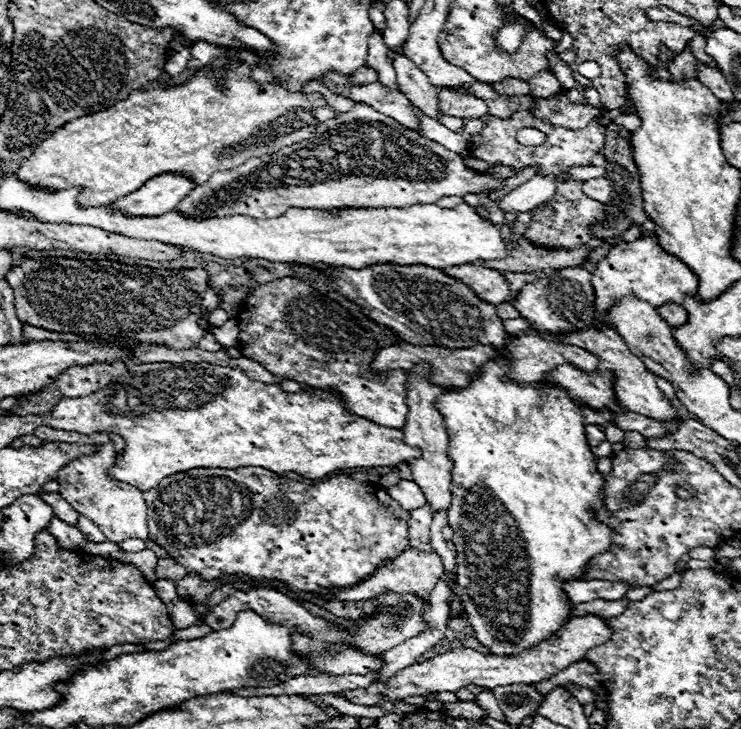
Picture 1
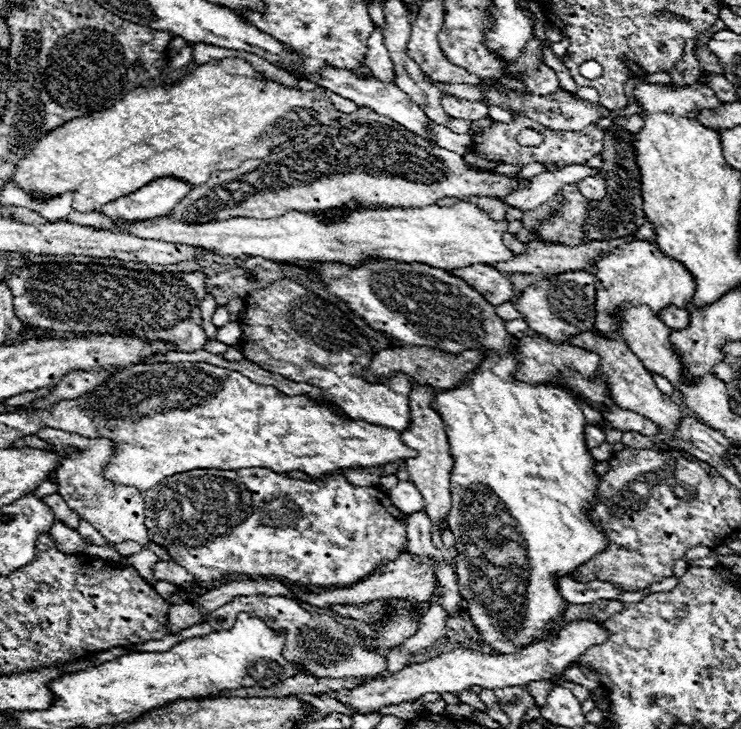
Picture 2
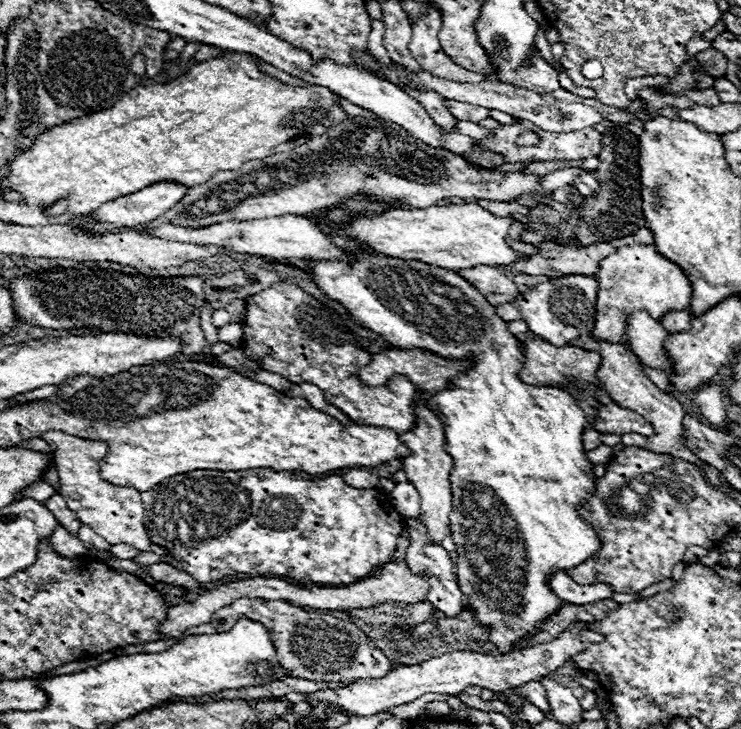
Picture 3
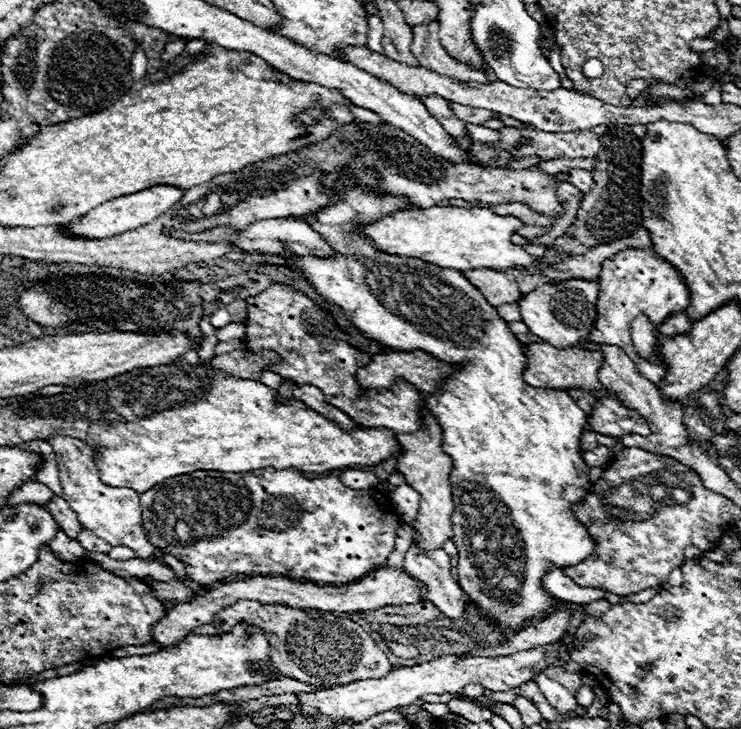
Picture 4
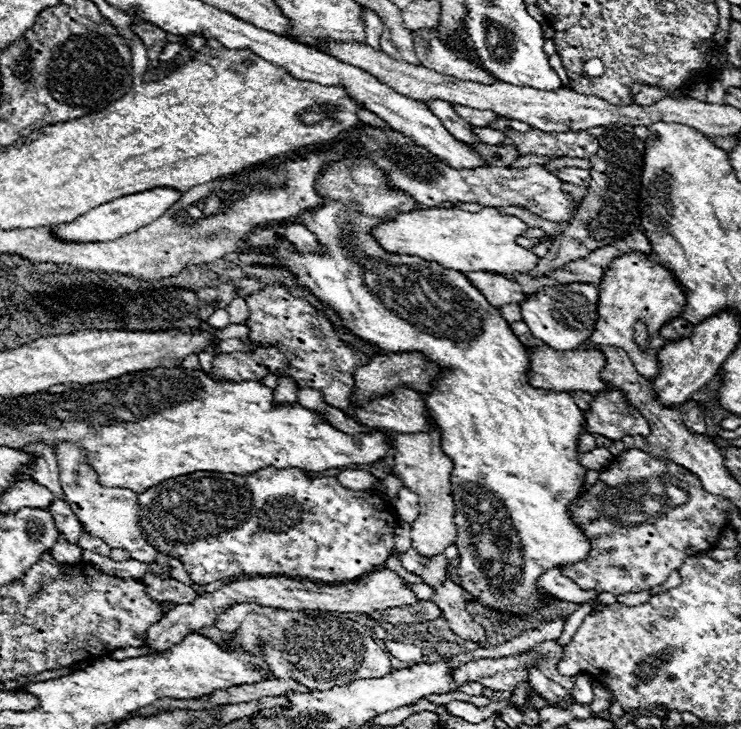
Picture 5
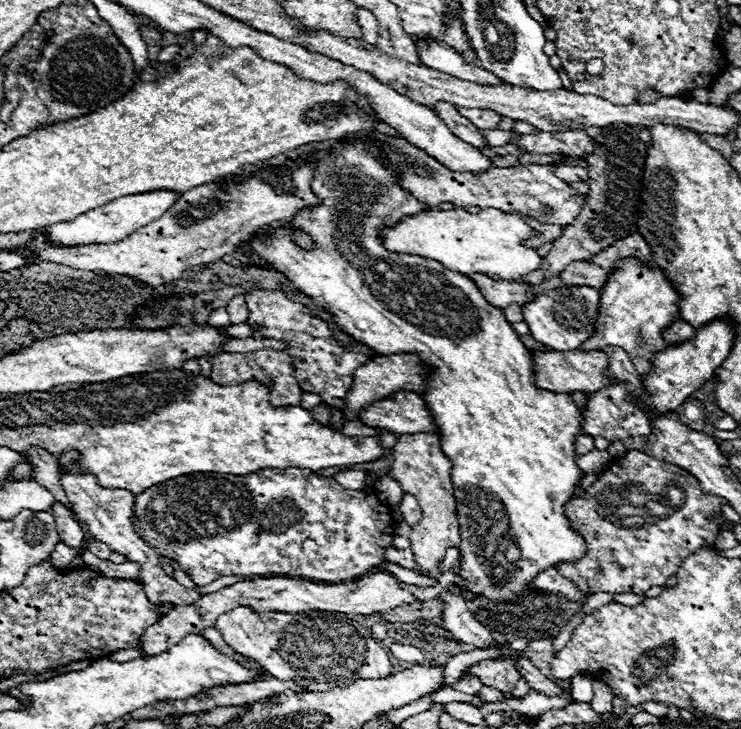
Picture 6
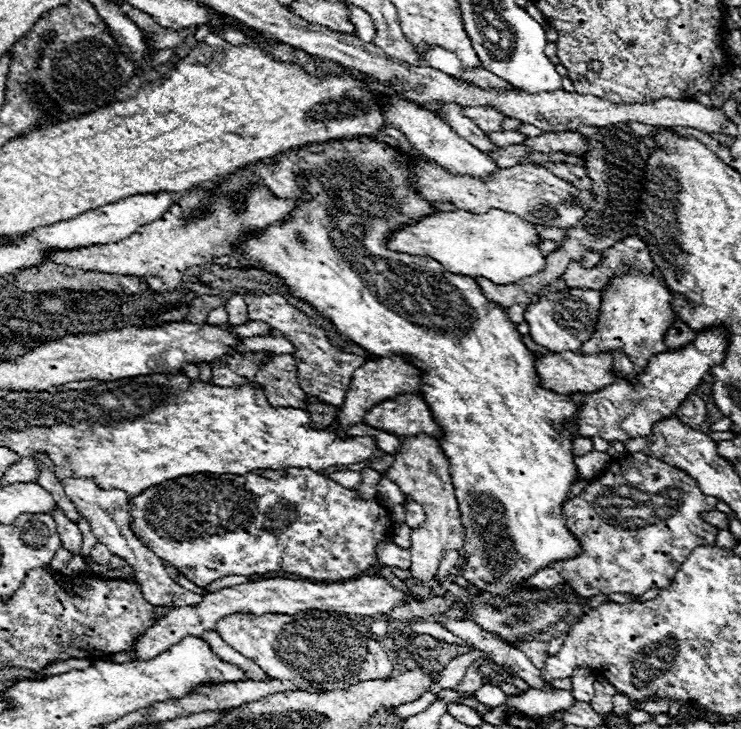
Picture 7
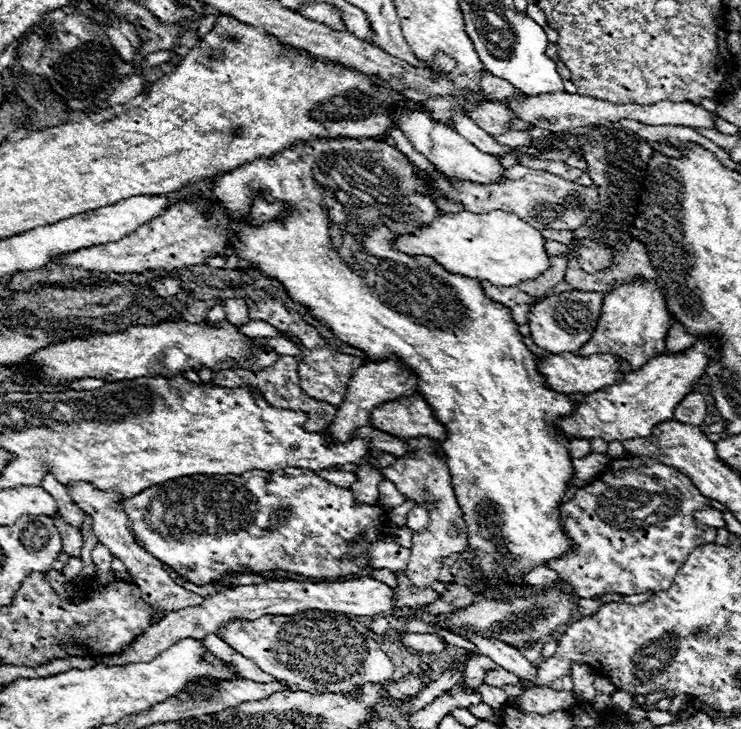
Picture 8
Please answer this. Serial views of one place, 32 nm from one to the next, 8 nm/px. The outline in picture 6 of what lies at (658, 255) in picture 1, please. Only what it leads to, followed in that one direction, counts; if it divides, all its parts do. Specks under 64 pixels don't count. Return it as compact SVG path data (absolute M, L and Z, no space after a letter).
M624 258L618 262L618 270L612 272L600 290L600 310L596 332L580 346L584 352L602 350L606 346L618 346L630 354L638 374L650 370L650 358L666 348L662 332L674 318L678 318L678 294L666 280L664 272L656 268L644 268L636 258Z

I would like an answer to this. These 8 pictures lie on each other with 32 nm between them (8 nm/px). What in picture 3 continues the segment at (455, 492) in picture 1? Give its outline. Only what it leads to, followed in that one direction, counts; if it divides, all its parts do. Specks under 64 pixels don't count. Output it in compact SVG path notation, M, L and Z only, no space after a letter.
M354 194L346 200L346 204L338 204L318 214L316 224L328 232L336 246L356 252L356 260L344 262L308 258L304 260L304 270L330 300L340 302L348 310L354 322L384 338L392 348L424 348L448 360L460 360L466 354L474 358L476 364L456 376L444 390L432 394L428 406L434 410L434 414L438 414L444 426L446 452L454 460L450 530L458 552L458 584L460 590L468 596L468 606L472 608L474 616L490 628L496 648L508 650L518 636L530 628L536 628L536 624L544 622L562 606L562 600L552 594L546 584L548 574L554 570L566 572L588 560L594 550L600 548L598 536L576 512L576 508L584 506L586 500L594 494L592 464L588 462L582 448L582 434L588 426L588 420L566 390L544 386L536 388L520 382L518 370L524 364L520 342L514 334L508 332L506 322L496 314L496 308L490 306L486 298L474 290L474 286L470 286L470 282L466 282L458 272L416 260L370 254L358 250L356 240L348 240L336 234L336 228L348 226L354 216L374 218L376 214L392 208L400 208L400 204L376 202Z

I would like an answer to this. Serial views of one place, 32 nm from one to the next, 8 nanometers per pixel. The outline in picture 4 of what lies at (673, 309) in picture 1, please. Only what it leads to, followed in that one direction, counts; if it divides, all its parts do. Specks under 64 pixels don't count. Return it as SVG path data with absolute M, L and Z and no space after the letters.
M680 312L680 314L676 314L676 316L668 316L668 318L664 320L664 324L660 326L660 332L662 332L666 338L672 338L672 336L690 332L690 328L692 328L690 320L686 318L684 312Z

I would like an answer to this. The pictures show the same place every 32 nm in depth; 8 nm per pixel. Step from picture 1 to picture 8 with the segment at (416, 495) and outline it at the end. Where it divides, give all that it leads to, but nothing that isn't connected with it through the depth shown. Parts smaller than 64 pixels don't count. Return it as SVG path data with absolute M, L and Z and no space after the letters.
M412 508L410 514L408 514L408 524L406 526L412 532L422 532L422 530L428 528L428 522L430 522L430 516L424 508Z

